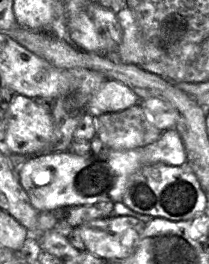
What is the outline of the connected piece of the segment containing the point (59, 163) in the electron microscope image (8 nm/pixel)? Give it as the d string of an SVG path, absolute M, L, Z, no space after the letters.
M166 130L153 143L131 150L107 149L99 154L76 155L68 150L29 157L17 175L31 205L37 211L53 211L59 207L95 205L103 201L122 203L130 177L144 166L164 163L185 166L187 155L180 134Z

